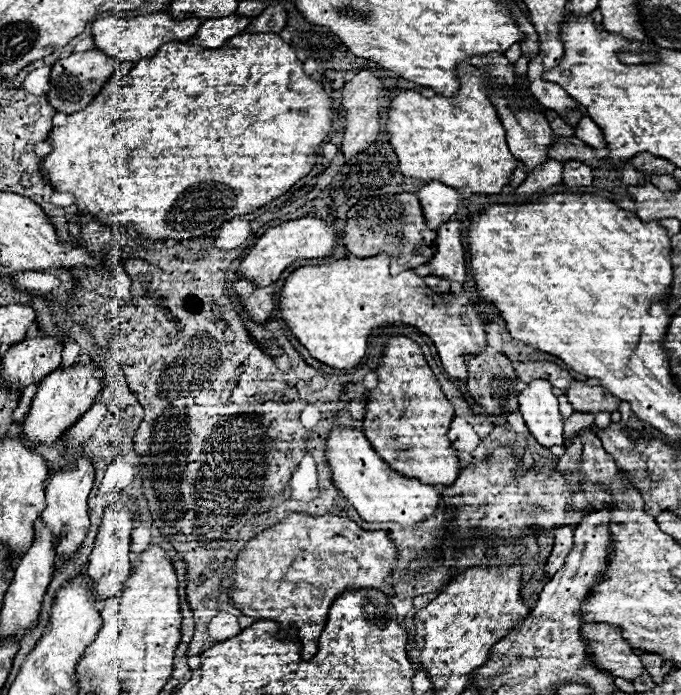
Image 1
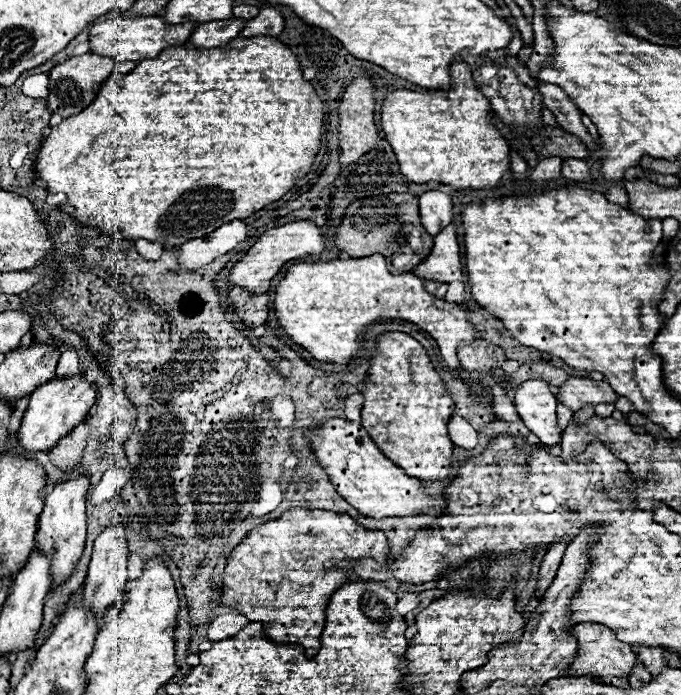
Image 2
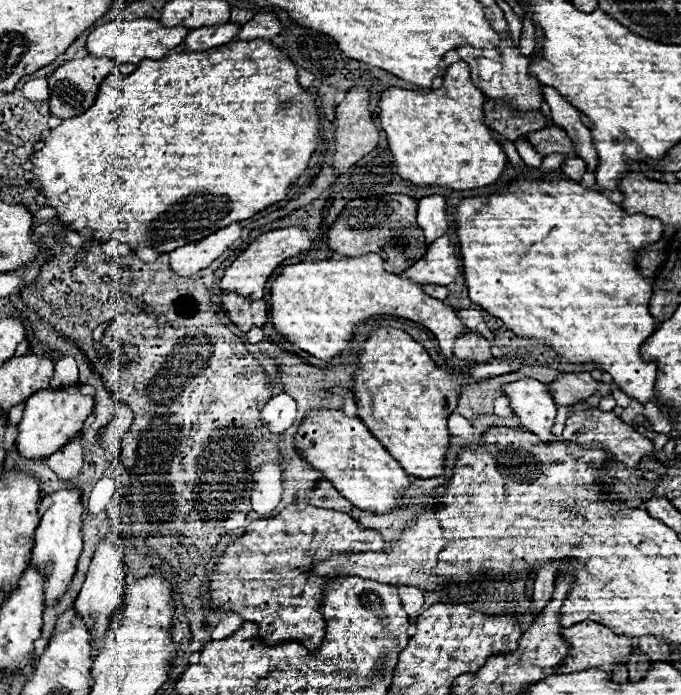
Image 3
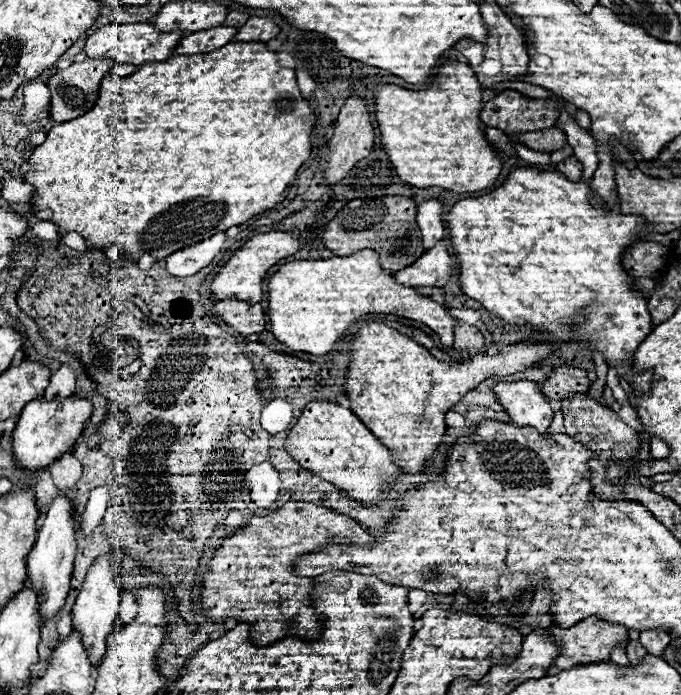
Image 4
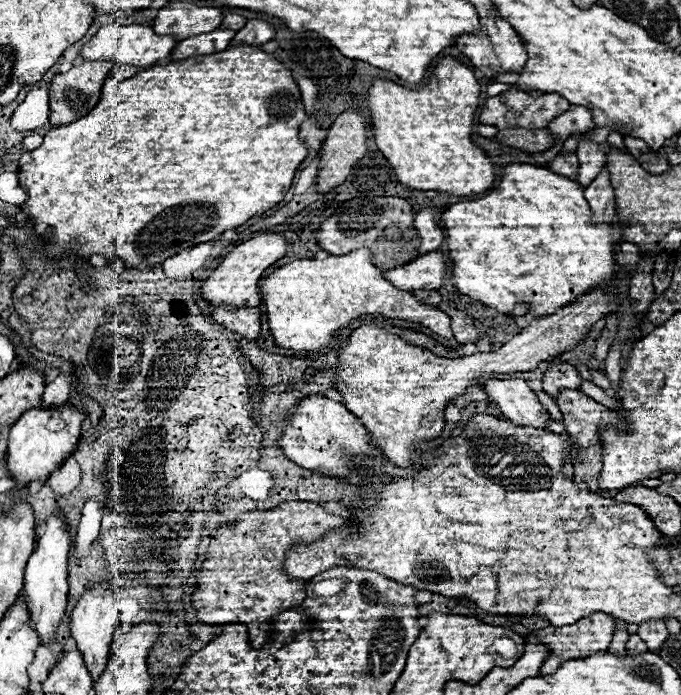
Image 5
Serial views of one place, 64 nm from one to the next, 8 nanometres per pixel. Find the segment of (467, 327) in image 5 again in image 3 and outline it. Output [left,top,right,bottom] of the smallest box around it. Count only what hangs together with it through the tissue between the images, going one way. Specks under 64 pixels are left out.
[454,328,494,362]

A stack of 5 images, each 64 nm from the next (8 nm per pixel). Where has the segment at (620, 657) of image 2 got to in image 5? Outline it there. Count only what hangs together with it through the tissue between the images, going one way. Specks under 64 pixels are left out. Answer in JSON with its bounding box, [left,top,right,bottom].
[526,612,614,660]

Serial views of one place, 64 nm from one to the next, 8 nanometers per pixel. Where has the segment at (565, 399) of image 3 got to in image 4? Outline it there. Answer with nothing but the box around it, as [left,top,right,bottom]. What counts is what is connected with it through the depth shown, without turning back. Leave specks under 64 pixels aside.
[542,366,592,400]

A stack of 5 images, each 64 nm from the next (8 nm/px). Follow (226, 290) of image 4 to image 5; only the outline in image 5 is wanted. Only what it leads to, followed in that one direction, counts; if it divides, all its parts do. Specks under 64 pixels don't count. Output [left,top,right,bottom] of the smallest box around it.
[200,234,286,308]

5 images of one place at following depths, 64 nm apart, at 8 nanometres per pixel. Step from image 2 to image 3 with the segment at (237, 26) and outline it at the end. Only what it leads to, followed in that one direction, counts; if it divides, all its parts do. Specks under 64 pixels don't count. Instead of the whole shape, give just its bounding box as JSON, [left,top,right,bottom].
[184,24,240,52]

